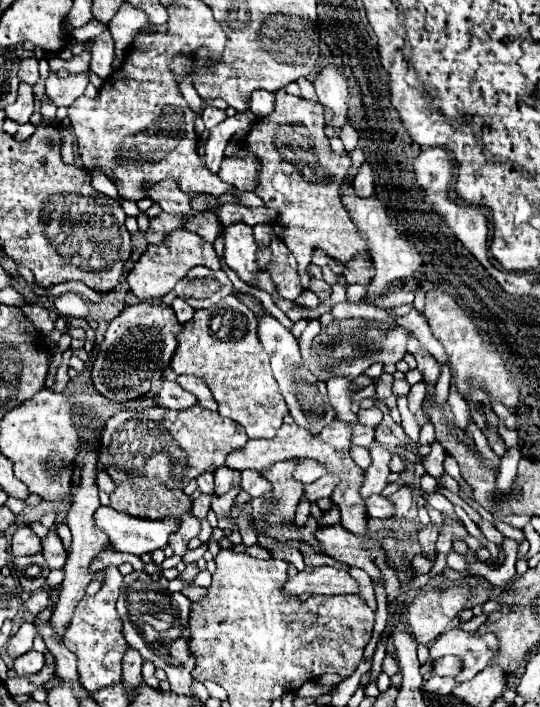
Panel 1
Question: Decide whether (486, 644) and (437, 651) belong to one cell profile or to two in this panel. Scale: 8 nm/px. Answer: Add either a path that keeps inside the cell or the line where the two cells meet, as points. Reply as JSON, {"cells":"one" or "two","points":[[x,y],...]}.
{"cells":"one","points":[[461,642]]}

